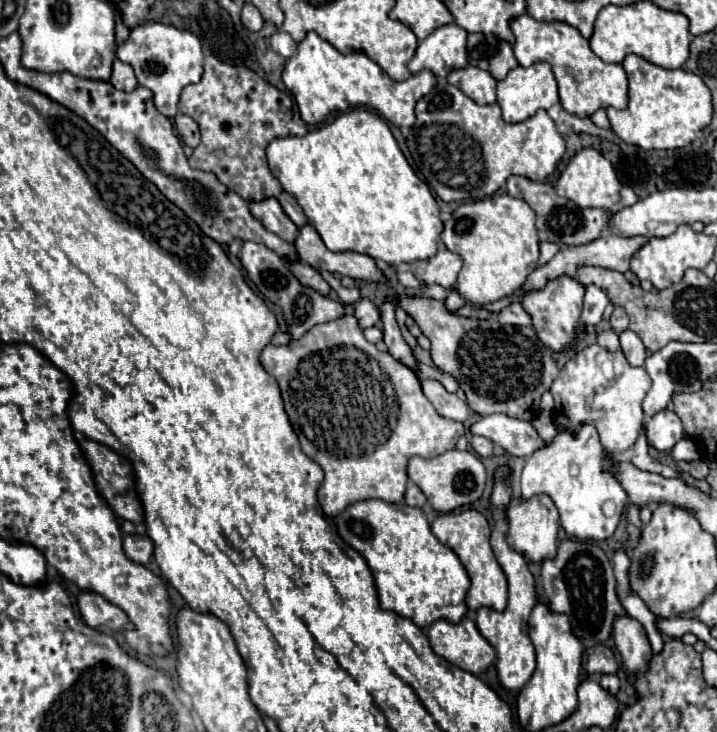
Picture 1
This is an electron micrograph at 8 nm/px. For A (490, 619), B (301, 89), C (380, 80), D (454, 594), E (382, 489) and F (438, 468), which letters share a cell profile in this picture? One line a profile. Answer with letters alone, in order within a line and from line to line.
A
B C
D
E
F

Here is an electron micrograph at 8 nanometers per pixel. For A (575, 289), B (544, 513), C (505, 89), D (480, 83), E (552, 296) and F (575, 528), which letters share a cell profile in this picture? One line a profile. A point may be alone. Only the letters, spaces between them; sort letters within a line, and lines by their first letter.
A E
B
C
D
F

